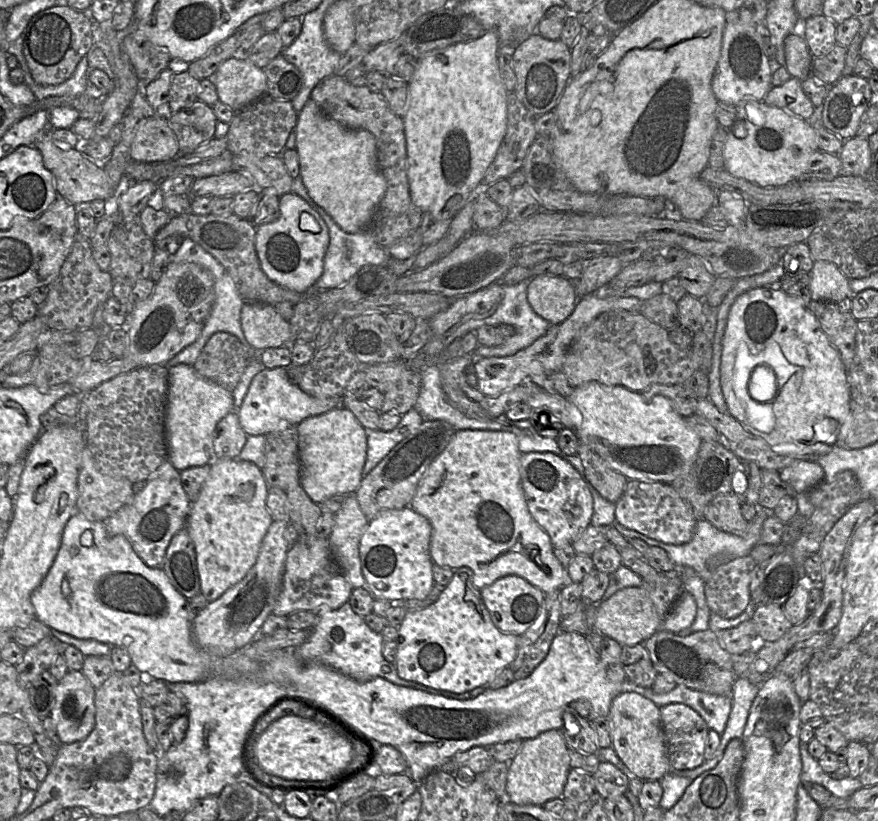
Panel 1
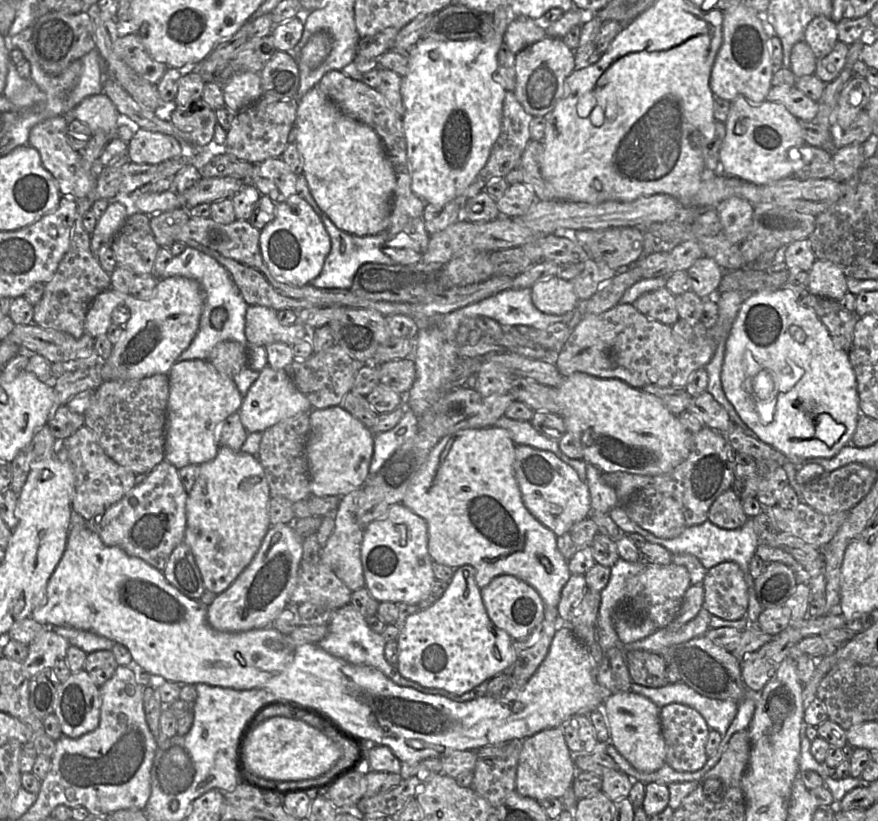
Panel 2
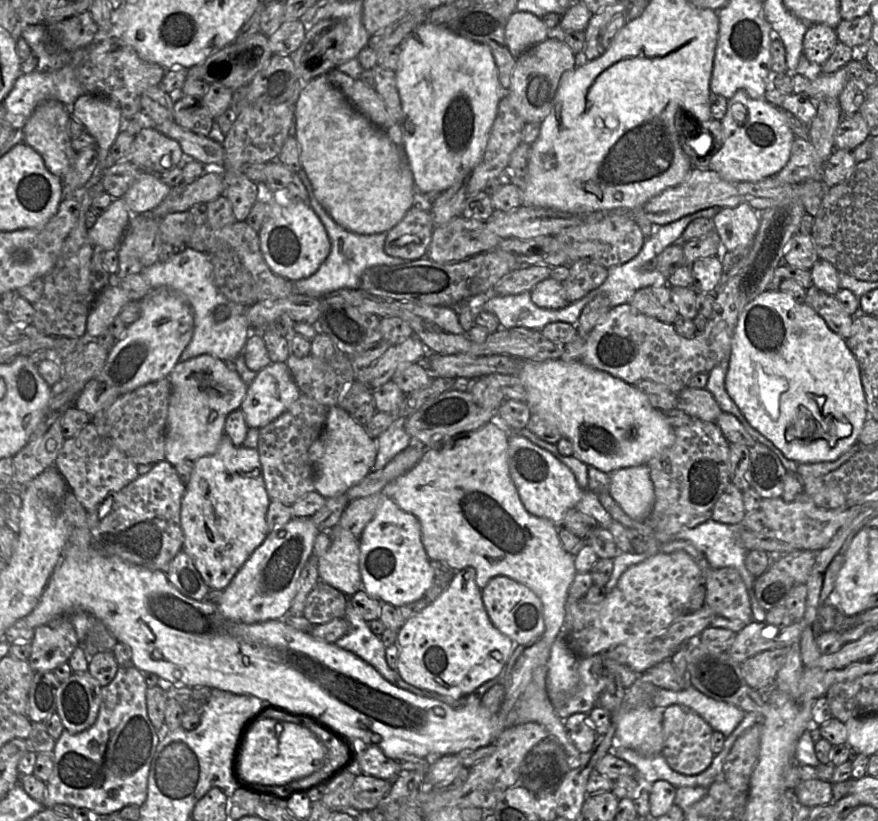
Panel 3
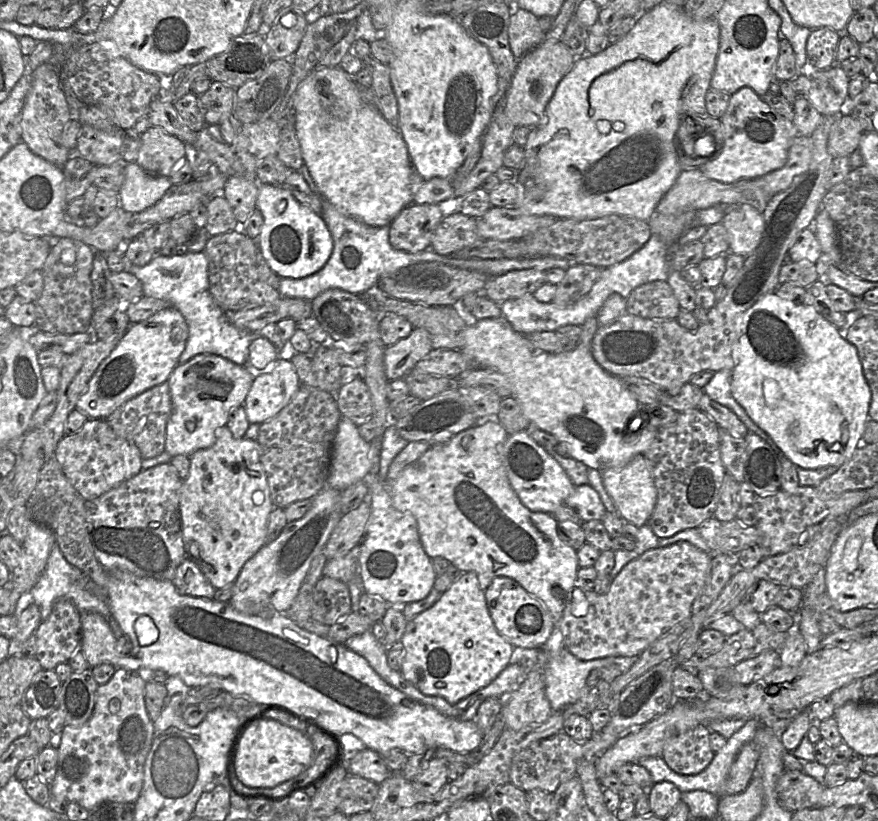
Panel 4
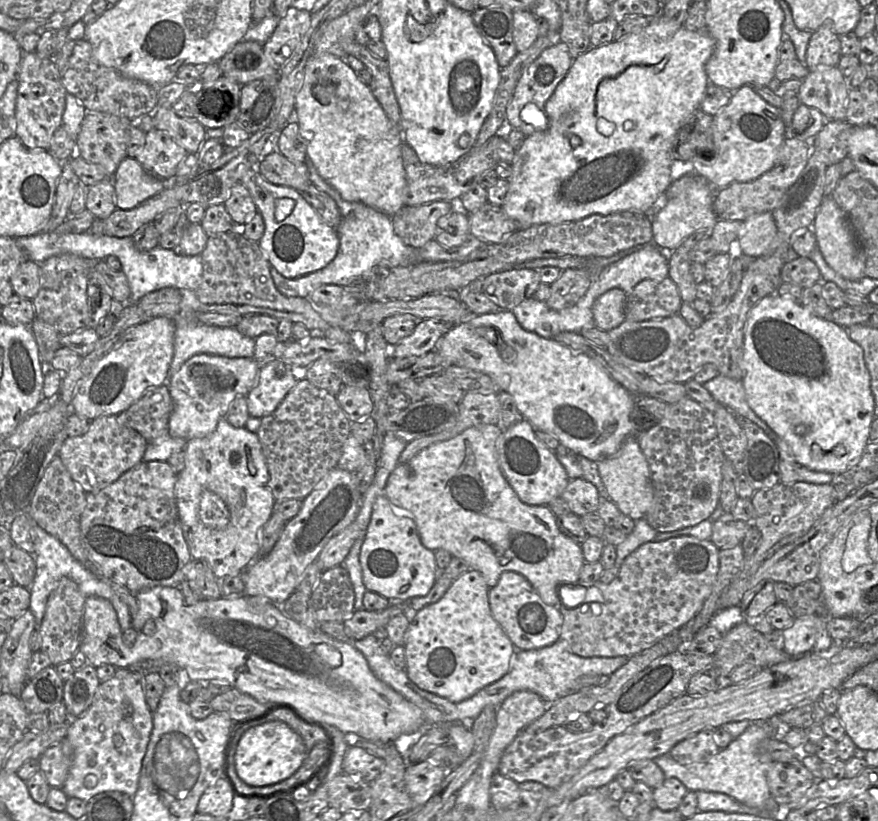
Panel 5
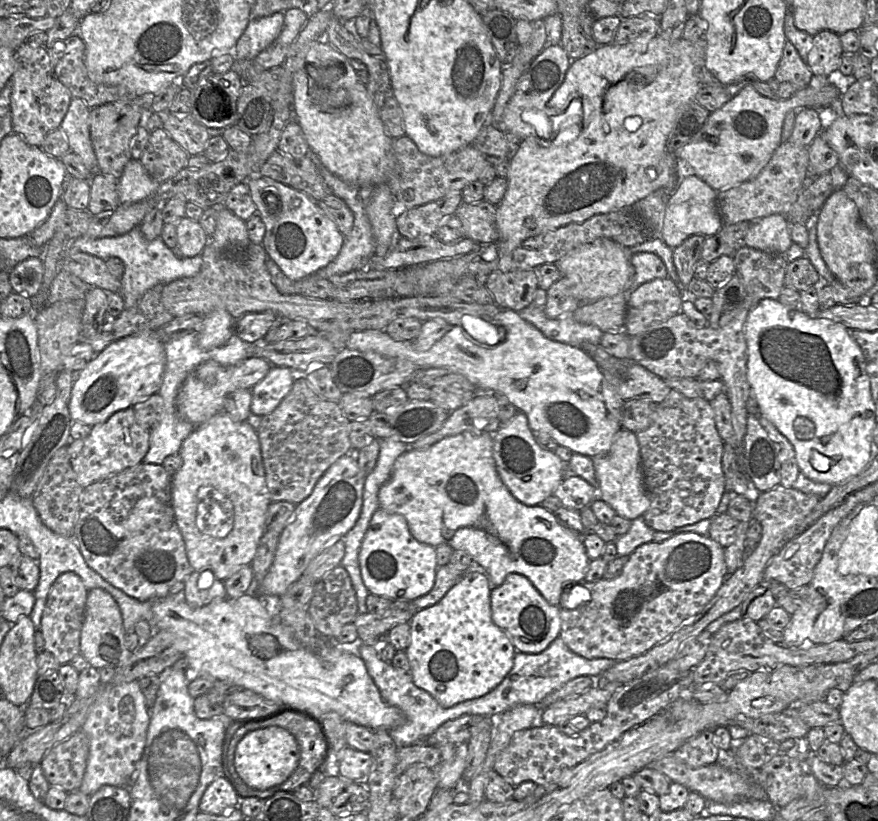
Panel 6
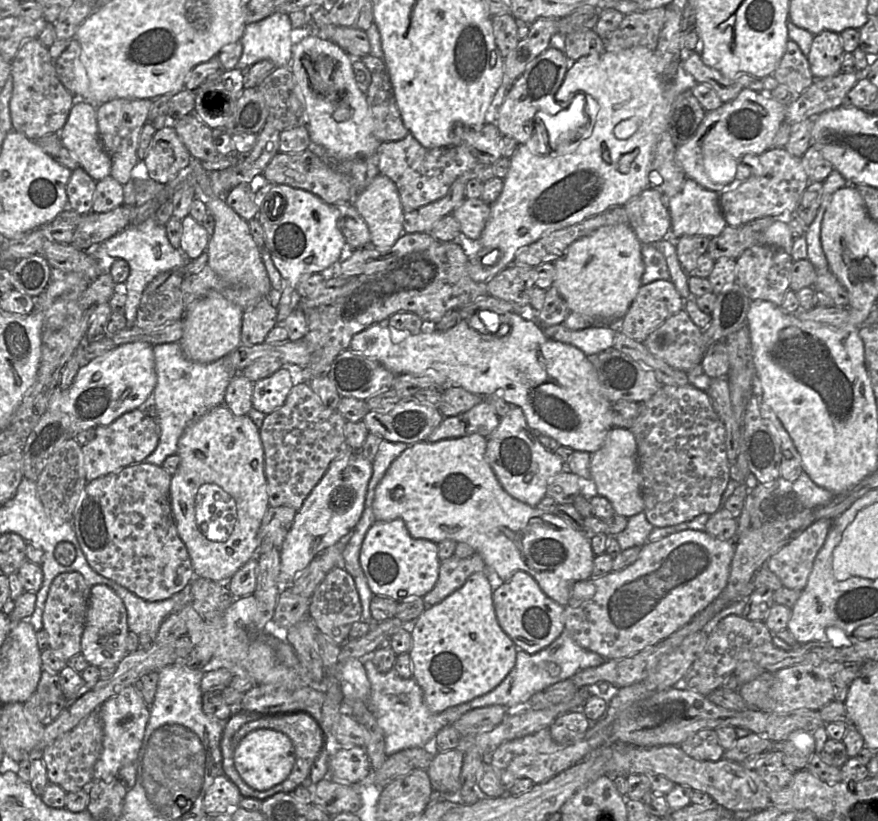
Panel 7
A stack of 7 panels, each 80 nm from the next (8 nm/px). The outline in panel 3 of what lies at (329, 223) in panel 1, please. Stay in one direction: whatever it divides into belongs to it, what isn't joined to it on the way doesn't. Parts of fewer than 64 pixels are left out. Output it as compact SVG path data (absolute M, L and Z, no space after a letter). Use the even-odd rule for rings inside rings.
M301 169L298 175L307 189L309 205L318 215L327 231L331 242L331 250L326 260L313 275L294 282L295 293L321 298L341 288L358 289L360 288L361 276L367 268L376 265L393 266L406 262L404 259L392 257L385 253L386 232L361 235L347 230L335 222L315 197L312 184L305 170Z

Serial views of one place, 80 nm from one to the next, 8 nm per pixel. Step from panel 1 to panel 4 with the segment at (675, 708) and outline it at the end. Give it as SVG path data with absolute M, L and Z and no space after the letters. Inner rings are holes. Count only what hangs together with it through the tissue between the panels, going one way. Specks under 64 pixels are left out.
M700 724L669 739L663 747L662 758L679 774L695 775L702 772L715 756L710 743L711 733L706 724Z

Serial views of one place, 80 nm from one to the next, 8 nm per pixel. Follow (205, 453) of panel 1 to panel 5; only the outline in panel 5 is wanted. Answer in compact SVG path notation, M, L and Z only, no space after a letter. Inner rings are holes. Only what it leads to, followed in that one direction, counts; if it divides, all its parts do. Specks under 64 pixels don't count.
M197 354L189 358L167 380L173 401L168 423L169 435L188 441L212 434L219 420L226 417L230 403L237 396L246 396L255 386L261 365L254 358L228 358L211 354Z

